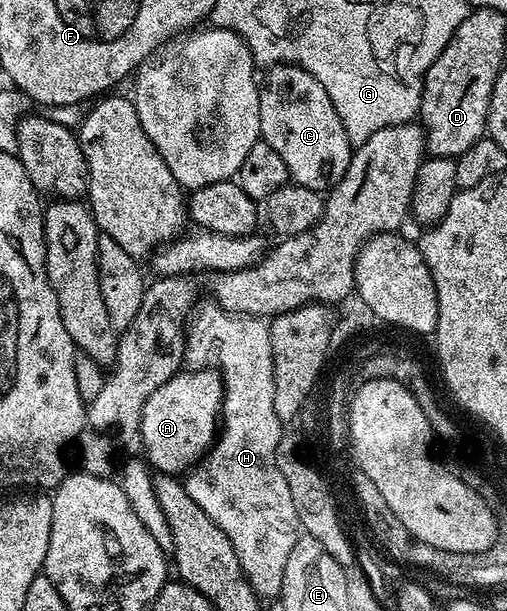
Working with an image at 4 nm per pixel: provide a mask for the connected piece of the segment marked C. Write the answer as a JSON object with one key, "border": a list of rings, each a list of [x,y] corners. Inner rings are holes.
{"border":[[[288,63],[274,65],[268,73],[269,82],[264,82],[259,103],[260,140],[283,155],[292,184],[318,191],[332,189],[347,171],[351,146],[323,83],[301,66]]]}

